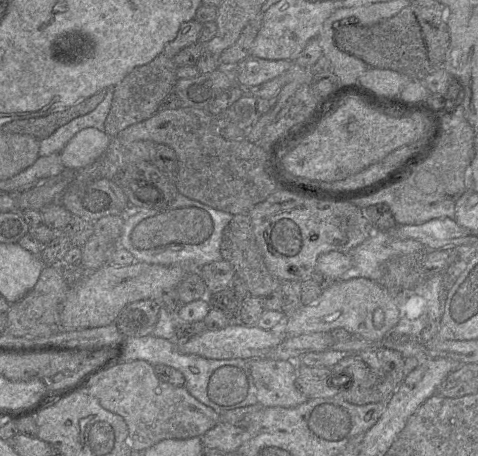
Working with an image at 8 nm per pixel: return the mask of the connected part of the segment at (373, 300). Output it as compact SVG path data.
M354 278L347 281L334 281L320 295L315 303L301 306L298 311L286 317L281 330L286 337L298 336L316 332L332 332L343 328L353 335L370 341L381 341L398 323L399 309L394 295L391 295L379 282L367 278Z

